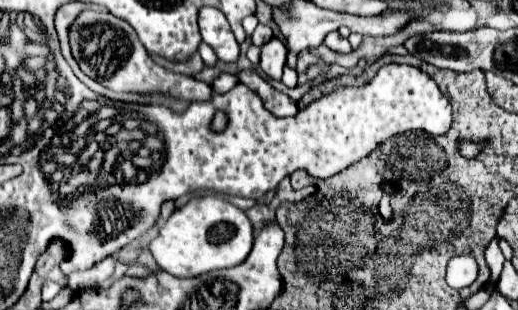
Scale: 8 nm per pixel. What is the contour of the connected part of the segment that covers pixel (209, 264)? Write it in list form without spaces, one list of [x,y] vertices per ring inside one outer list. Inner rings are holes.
[[[217,195],[193,197],[181,209],[175,209],[159,235],[149,243],[157,265],[179,279],[203,275],[215,269],[229,269],[245,261],[253,247],[253,227],[245,213]]]

